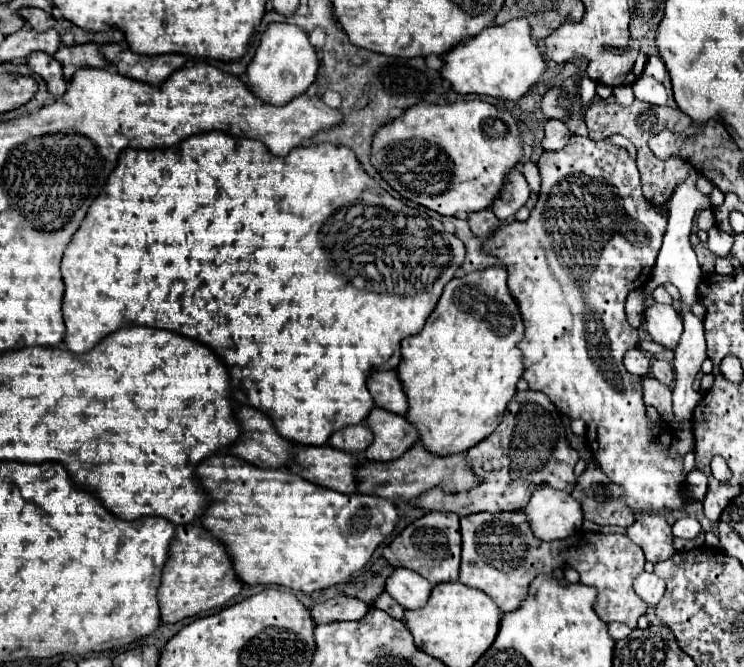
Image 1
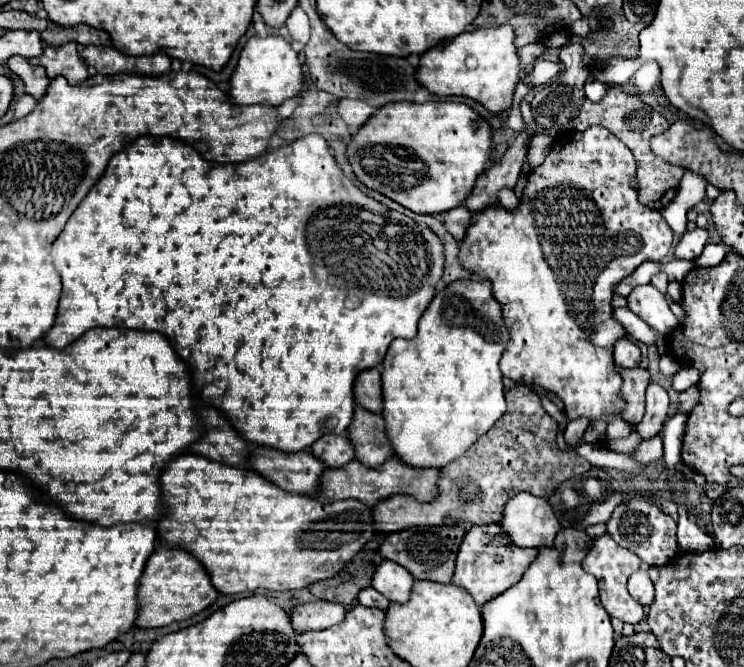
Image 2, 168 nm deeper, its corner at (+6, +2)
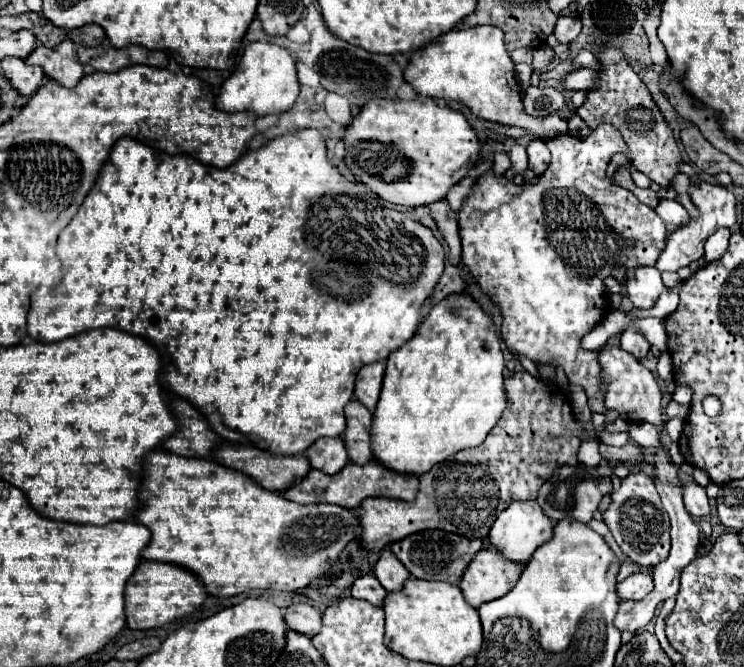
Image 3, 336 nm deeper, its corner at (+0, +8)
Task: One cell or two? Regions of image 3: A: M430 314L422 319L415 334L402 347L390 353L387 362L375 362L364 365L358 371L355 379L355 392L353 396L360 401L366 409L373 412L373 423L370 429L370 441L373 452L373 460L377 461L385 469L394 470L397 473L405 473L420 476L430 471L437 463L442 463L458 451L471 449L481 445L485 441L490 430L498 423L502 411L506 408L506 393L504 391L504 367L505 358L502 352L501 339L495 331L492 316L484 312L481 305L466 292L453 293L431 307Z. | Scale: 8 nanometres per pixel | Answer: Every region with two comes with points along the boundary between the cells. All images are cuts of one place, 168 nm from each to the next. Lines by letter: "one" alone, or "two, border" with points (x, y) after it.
A: two, border (385, 362), (379, 396), (373, 411)

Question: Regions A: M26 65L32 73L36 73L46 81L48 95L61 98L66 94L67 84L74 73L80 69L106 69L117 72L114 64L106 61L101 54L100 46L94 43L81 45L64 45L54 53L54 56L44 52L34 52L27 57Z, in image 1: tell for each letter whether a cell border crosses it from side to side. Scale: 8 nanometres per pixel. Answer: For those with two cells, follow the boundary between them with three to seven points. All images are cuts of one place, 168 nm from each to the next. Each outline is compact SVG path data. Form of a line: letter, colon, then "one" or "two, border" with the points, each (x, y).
A: two, border (53, 56), (61, 65), (63, 78), (67, 82)

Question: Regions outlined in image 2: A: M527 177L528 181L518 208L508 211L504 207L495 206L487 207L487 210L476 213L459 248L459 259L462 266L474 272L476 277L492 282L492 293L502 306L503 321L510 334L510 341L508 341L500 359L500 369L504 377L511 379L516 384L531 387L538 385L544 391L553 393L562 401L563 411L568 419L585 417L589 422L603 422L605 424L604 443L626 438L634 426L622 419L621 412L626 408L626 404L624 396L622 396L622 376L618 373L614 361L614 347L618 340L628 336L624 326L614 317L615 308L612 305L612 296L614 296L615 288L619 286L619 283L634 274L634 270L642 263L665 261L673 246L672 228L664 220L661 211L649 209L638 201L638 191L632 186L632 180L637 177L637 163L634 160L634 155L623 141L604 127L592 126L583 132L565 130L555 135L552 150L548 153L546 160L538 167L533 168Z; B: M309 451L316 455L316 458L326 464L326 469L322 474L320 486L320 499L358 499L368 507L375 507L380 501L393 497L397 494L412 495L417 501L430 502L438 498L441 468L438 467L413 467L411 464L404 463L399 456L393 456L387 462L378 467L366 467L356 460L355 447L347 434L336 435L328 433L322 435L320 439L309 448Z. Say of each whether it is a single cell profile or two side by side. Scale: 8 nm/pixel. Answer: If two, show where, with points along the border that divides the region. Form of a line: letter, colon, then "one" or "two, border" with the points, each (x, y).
A: one
B: two, border (354, 459), (345, 462), (341, 466), (327, 468)

